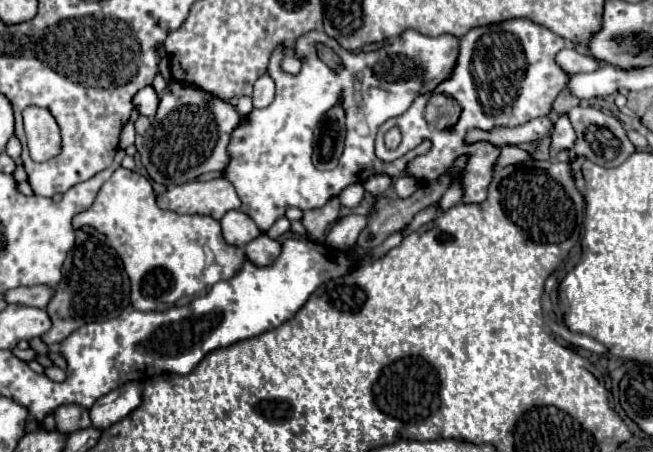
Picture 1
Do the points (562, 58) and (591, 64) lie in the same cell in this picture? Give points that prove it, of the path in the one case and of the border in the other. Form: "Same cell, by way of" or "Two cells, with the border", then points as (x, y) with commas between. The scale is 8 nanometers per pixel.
Same cell, by way of (576, 56)

